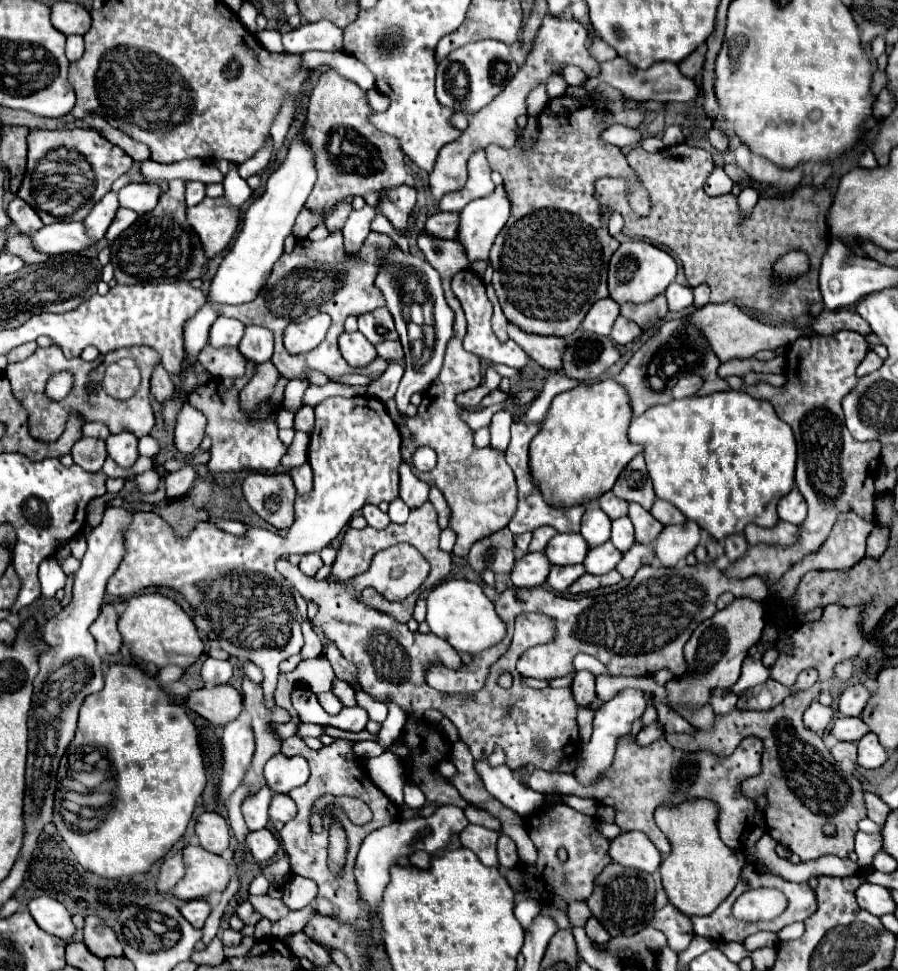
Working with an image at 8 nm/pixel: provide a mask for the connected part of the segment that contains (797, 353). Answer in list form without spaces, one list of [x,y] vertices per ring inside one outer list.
[[[842,330],[834,336],[810,336],[810,338],[798,338],[798,342],[790,344],[786,348],[786,384],[776,388],[770,386],[766,382],[756,382],[754,386],[746,388],[746,392],[754,398],[760,400],[770,400],[776,414],[790,424],[790,428],[794,430],[796,436],[796,446],[798,446],[798,462],[796,462],[796,488],[800,490],[800,494],[804,496],[806,504],[808,504],[808,516],[806,520],[800,524],[798,528],[798,540],[784,548],[784,546],[770,546],[770,544],[756,544],[750,546],[748,552],[736,560],[726,574],[734,576],[734,578],[746,578],[752,574],[758,574],[764,578],[764,582],[776,584],[778,578],[792,566],[796,564],[802,556],[816,552],[822,546],[822,540],[826,540],[826,536],[830,534],[830,528],[834,526],[834,520],[840,512],[846,510],[854,510],[860,516],[868,516],[872,518],[874,514],[874,478],[880,466],[880,442],[858,442],[850,436],[848,428],[844,426],[842,420],[842,398],[846,394],[850,394],[850,390],[856,386],[856,368],[858,364],[864,360],[868,352],[868,344],[866,338],[862,338],[860,334],[852,332],[852,330]]]

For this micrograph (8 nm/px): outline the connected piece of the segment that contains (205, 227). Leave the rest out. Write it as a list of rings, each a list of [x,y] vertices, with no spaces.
[[[204,198],[200,204],[188,208],[190,226],[196,228],[208,258],[222,252],[240,222],[240,208],[228,204],[224,198]]]

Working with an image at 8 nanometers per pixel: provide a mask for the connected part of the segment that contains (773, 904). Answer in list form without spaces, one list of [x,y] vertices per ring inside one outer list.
[[[750,890],[742,894],[734,904],[734,916],[746,922],[760,922],[760,920],[774,920],[786,908],[786,898],[778,890]]]

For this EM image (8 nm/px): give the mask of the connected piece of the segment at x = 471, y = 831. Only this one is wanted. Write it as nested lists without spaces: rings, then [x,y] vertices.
[[[468,824],[466,830],[460,834],[460,840],[462,840],[462,846],[472,850],[484,866],[498,866],[498,856],[496,856],[498,836],[500,834],[496,830]]]

